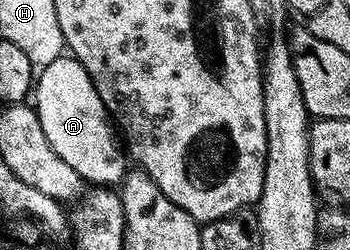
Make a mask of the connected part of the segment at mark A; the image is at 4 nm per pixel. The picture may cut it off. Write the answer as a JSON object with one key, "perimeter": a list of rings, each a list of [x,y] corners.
{"perimeter":[[[62,55],[54,59],[49,67],[45,67],[33,85],[33,108],[41,119],[41,131],[45,131],[45,139],[49,139],[53,151],[57,151],[57,155],[61,155],[61,159],[65,159],[65,163],[69,163],[69,167],[73,167],[73,171],[77,171],[84,182],[95,187],[115,187],[122,182],[129,169],[128,158],[121,148],[111,114],[107,112],[101,95],[97,95],[93,79],[89,79],[85,67],[77,58]]]}

